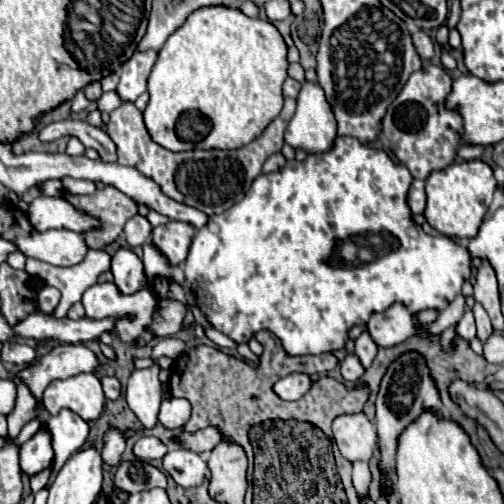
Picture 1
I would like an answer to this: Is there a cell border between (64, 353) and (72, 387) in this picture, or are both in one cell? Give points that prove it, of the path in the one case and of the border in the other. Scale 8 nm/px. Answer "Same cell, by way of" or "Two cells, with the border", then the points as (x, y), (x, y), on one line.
Two cells, with the border (42, 399), (45, 388), (53, 380), (67, 379), (82, 373), (96, 374)

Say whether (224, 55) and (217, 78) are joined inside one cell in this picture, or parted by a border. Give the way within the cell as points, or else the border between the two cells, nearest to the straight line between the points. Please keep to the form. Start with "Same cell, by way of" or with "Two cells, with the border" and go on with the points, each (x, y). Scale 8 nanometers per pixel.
Same cell, by way of (217, 67)

